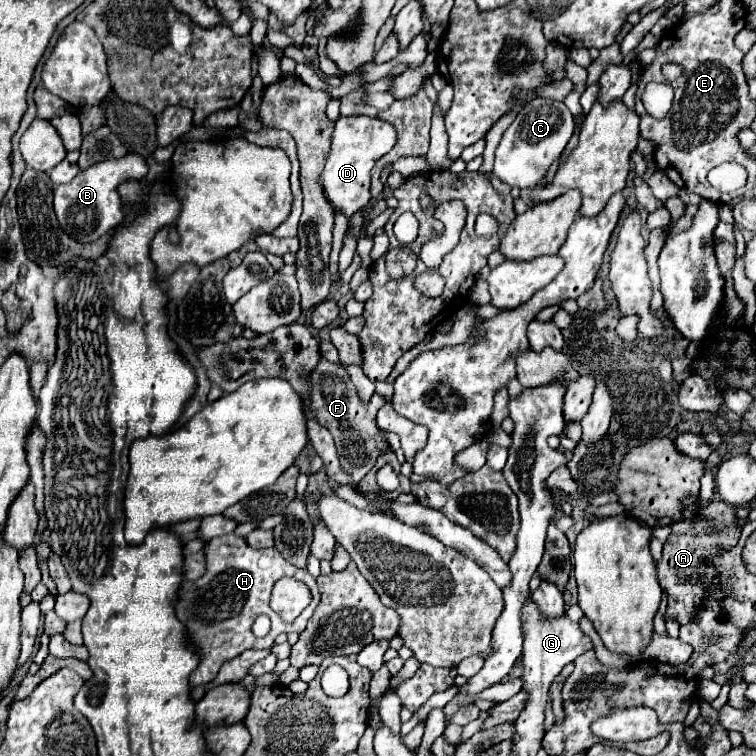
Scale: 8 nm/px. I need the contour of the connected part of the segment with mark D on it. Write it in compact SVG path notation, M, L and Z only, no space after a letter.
M349 116L339 118L335 122L335 130L331 136L331 150L325 160L325 168L321 172L321 188L325 198L329 200L335 212L351 218L355 212L367 208L369 194L369 174L375 162L387 154L395 144L395 128L379 118L369 116Z

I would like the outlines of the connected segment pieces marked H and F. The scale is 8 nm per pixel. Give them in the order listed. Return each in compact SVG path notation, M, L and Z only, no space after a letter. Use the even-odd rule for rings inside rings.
M227 534L227 536L209 540L205 546L205 562L207 562L207 572L195 582L183 580L179 586L179 592L177 592L177 602L175 602L177 620L187 630L187 648L201 656L197 670L193 670L189 676L191 686L201 686L201 684L211 682L217 676L221 664L227 660L233 660L243 650L271 648L273 640L283 632L299 634L307 626L307 620L311 618L311 614L315 612L315 608L321 600L317 582L307 570L301 570L301 568L293 566L291 562L287 562L275 548L269 548L265 552L249 548L245 538L241 538L237 534ZM285 576L305 582L313 594L309 608L305 608L293 624L285 624L269 608L271 588L279 578L285 578ZM261 614L271 618L271 632L267 638L255 638L251 632L255 618Z
M321 358L319 366L309 376L309 384L311 384L311 410L315 412L319 424L331 432L337 444L341 466L351 474L353 484L357 484L375 466L377 456L381 456L389 446L387 438L383 436L383 432L377 428L375 422L377 408L381 408L381 404L385 404L387 400L379 394L373 394L371 402L363 404L357 396L357 388L353 386L343 366L327 362L325 358Z

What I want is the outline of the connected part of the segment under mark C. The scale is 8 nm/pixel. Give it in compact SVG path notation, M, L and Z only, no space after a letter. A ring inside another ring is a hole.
M537 98L533 104L527 104L513 124L505 130L497 150L495 150L495 176L499 176L509 186L517 188L535 188L541 184L549 166L565 150L573 134L573 116L563 102L551 98Z

